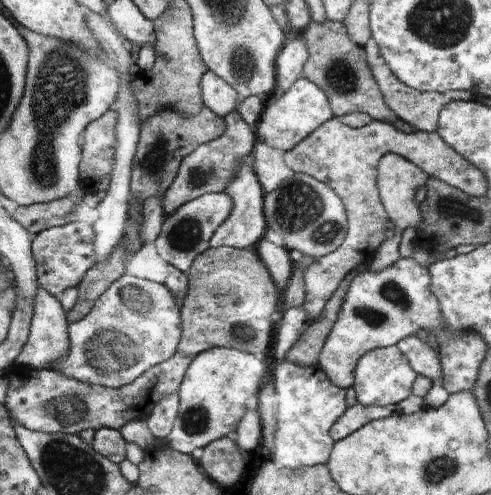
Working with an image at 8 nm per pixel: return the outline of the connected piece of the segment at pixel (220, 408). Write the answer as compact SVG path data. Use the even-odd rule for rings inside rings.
M224 347L201 352L192 360L183 375L178 388L177 416L172 431L161 442L184 454L191 454L196 448L204 448L212 441L234 432L269 379L266 366L255 355Z

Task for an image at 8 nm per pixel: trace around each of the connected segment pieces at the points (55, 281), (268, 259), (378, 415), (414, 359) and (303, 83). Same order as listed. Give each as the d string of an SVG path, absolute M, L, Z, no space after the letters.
M86 222L66 223L59 227L50 227L39 232L31 242L37 268L37 281L40 287L47 289L52 296L66 293L78 286L87 271L96 264L96 232Z
M265 237L256 244L255 250L281 293L288 285L288 280L293 273L294 263L290 260L289 251L285 247L268 241Z
M356 403L347 408L346 412L330 427L332 440L338 441L346 438L349 434L356 432L368 422L388 418L396 412L396 405L388 406L362 406Z
M408 336L398 342L397 347L410 362L417 375L426 376L432 382L442 378L442 362L439 352L428 344L424 336Z
M300 76L286 92L277 92L265 100L265 108L254 128L255 135L266 146L288 152L332 117L327 94L316 84Z

